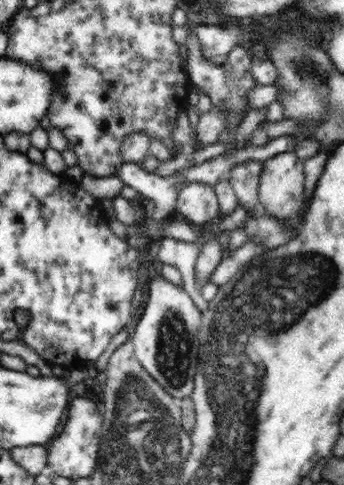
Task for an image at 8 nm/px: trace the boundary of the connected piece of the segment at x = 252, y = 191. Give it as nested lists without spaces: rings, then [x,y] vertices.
[[[244,161],[234,165],[228,172],[227,177],[235,192],[238,204],[242,205],[249,216],[258,216],[255,206],[259,202],[258,188],[260,185],[260,174],[262,169],[258,169],[258,163]]]

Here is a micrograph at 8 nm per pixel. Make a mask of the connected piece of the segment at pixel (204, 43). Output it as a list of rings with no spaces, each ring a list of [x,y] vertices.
[[[198,23],[195,29],[196,38],[199,41],[201,54],[214,65],[224,65],[229,57],[230,50],[242,43],[245,32],[238,28],[238,33],[226,27],[218,27]]]

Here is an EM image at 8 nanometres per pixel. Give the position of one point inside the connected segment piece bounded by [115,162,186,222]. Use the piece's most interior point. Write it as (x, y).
(162, 190)

